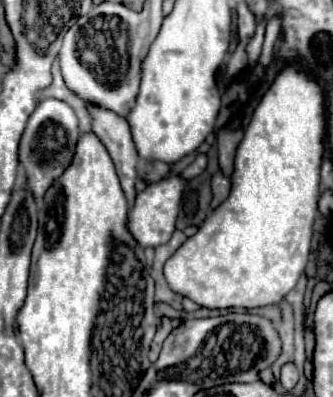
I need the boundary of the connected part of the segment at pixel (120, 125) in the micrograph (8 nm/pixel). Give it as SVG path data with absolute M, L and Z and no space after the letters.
M86 104L86 110L92 118L92 132L104 142L110 158L114 160L128 206L132 208L136 200L134 184L138 180L140 158L136 154L128 122L124 116L118 116L116 112L110 112L108 108L102 108L98 104Z

